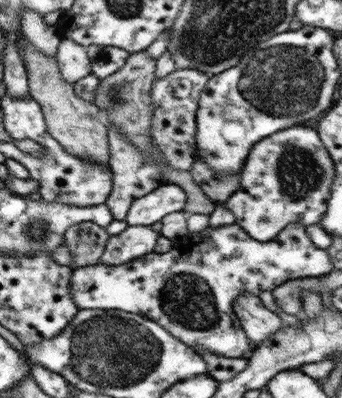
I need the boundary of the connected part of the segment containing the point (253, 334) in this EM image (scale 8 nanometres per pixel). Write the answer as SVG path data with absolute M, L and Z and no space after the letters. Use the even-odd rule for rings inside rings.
M244 292L233 303L233 313L241 321L241 327L250 342L261 346L277 330L284 327L281 315L268 310L257 295Z

